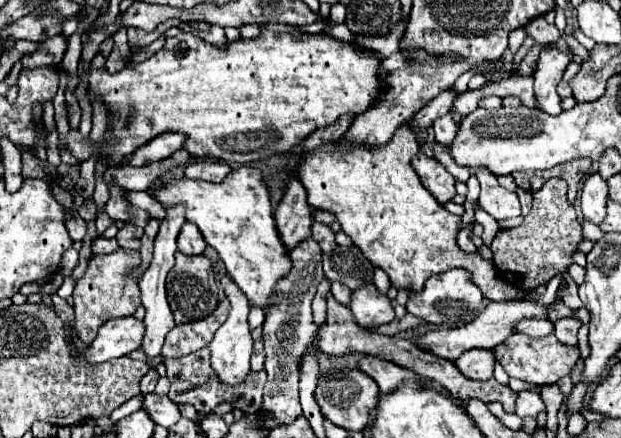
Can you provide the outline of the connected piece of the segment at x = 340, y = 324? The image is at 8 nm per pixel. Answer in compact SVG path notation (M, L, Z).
M328 295L326 301L328 301L326 321L324 321L324 325L318 327L318 333L316 333L318 349L320 349L322 353L328 353L328 355L348 355L348 353L376 355L376 357L380 357L380 359L394 361L396 365L400 365L400 367L404 367L404 369L410 369L410 371L414 371L414 373L420 375L420 377L438 381L444 389L448 389L448 391L454 395L454 399L482 399L484 403L498 401L498 403L502 403L502 407L504 407L506 413L514 413L516 393L510 391L508 385L500 385L496 379L488 379L486 383L474 383L472 379L462 377L462 373L454 367L452 361L448 361L448 359L438 359L436 355L430 355L428 351L418 349L410 339L386 337L386 335L380 335L380 333L376 333L376 331L358 327L356 319L354 319L354 315L352 315L352 311L350 311L350 307L336 303L336 301L332 299L332 295Z

